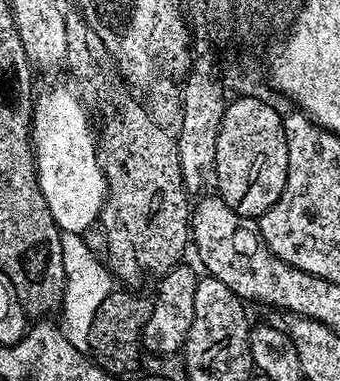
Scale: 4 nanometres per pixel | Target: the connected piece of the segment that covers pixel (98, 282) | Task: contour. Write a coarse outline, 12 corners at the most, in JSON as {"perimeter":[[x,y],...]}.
{"perimeter":[[63,233],[57,326],[87,353],[113,275],[79,234]]}

